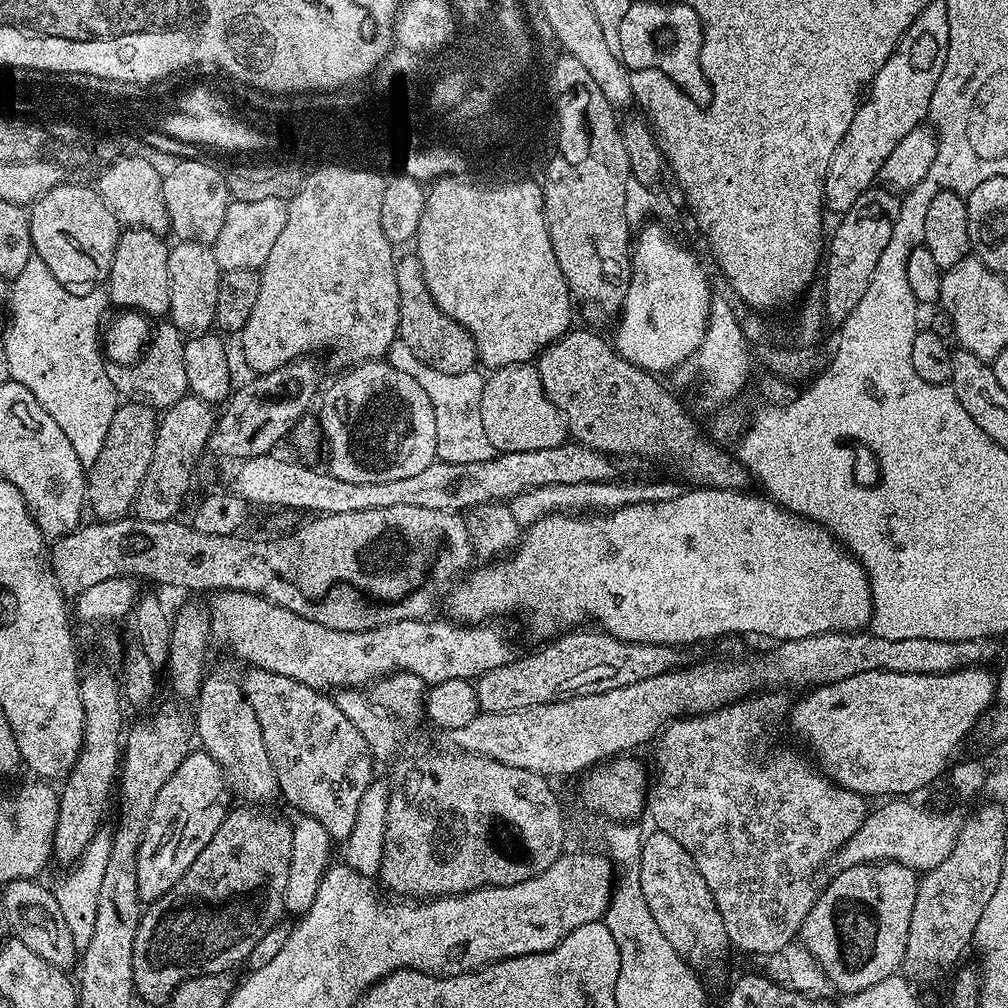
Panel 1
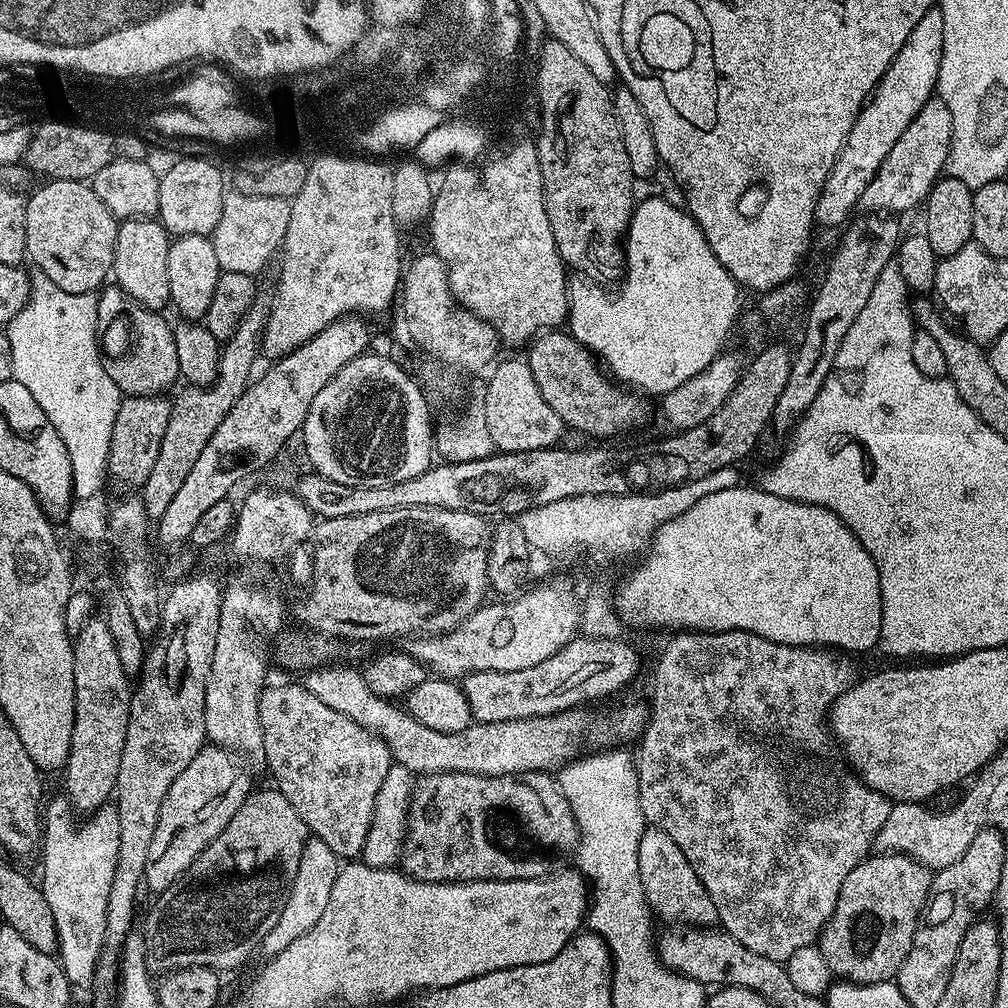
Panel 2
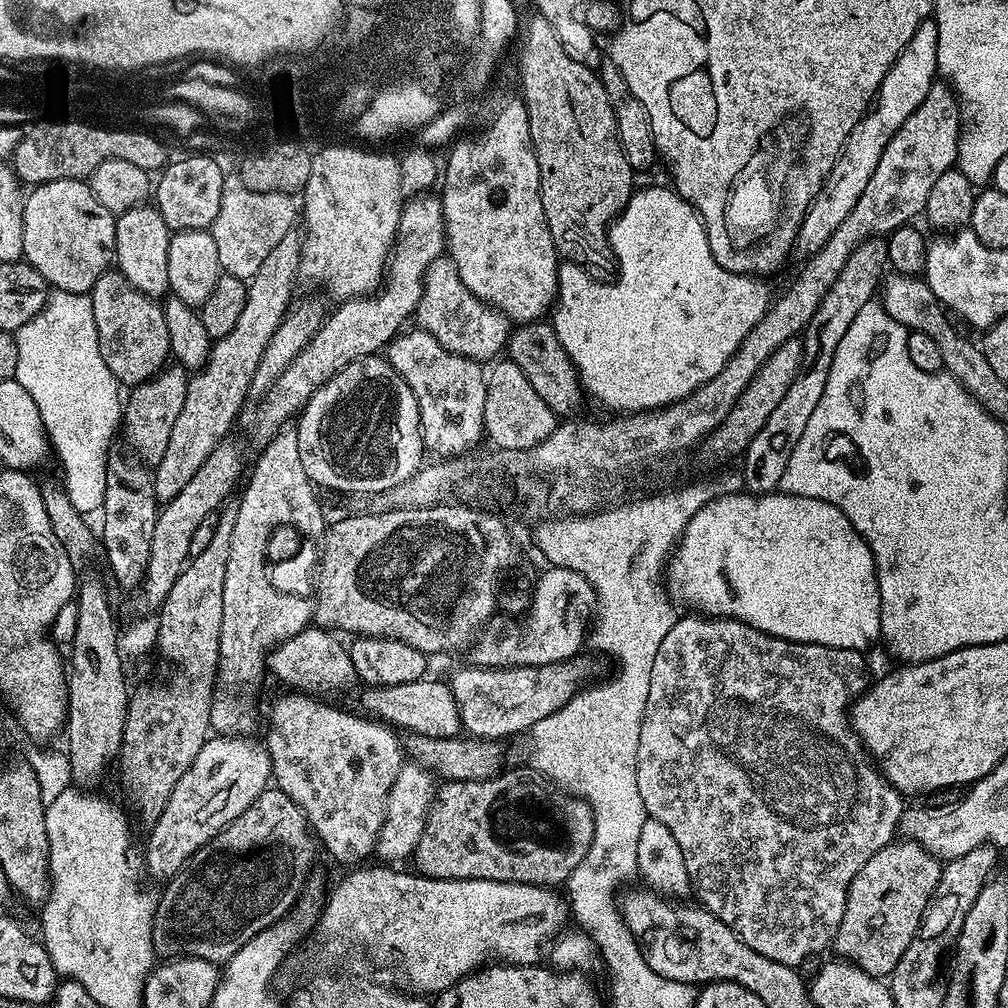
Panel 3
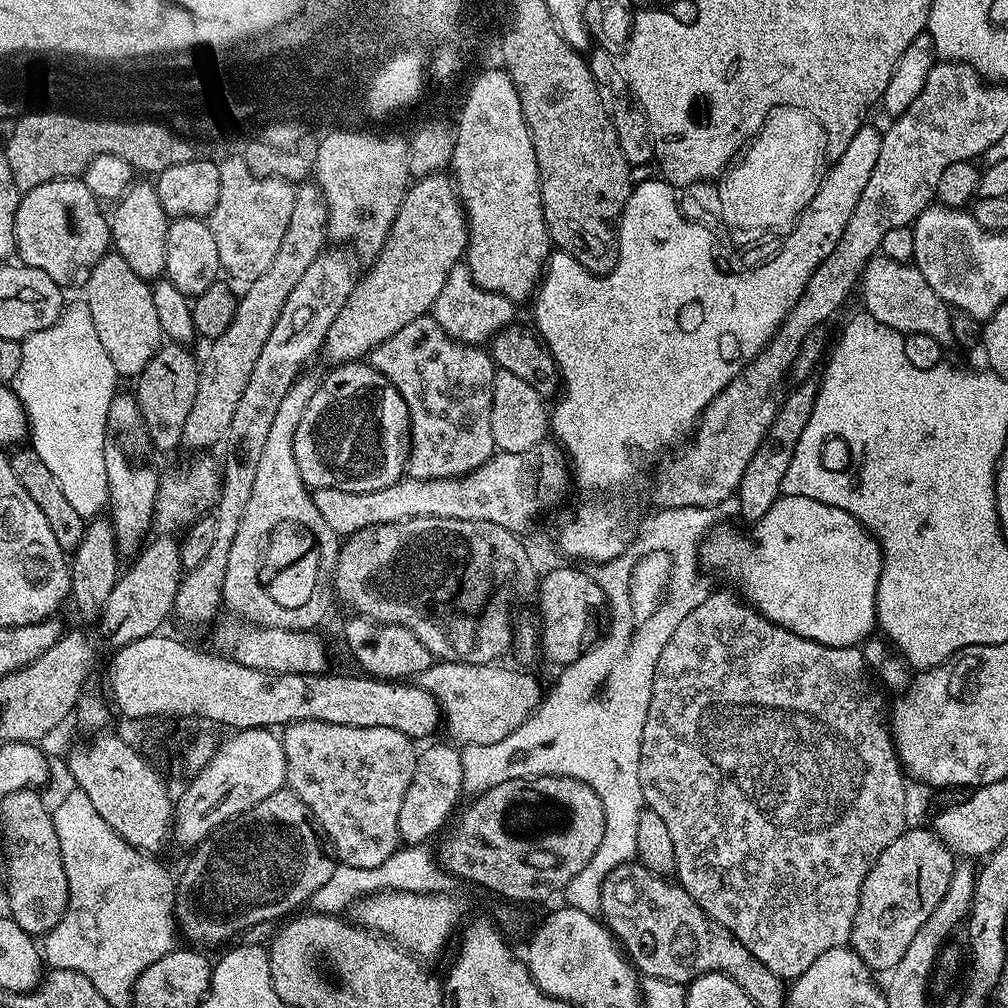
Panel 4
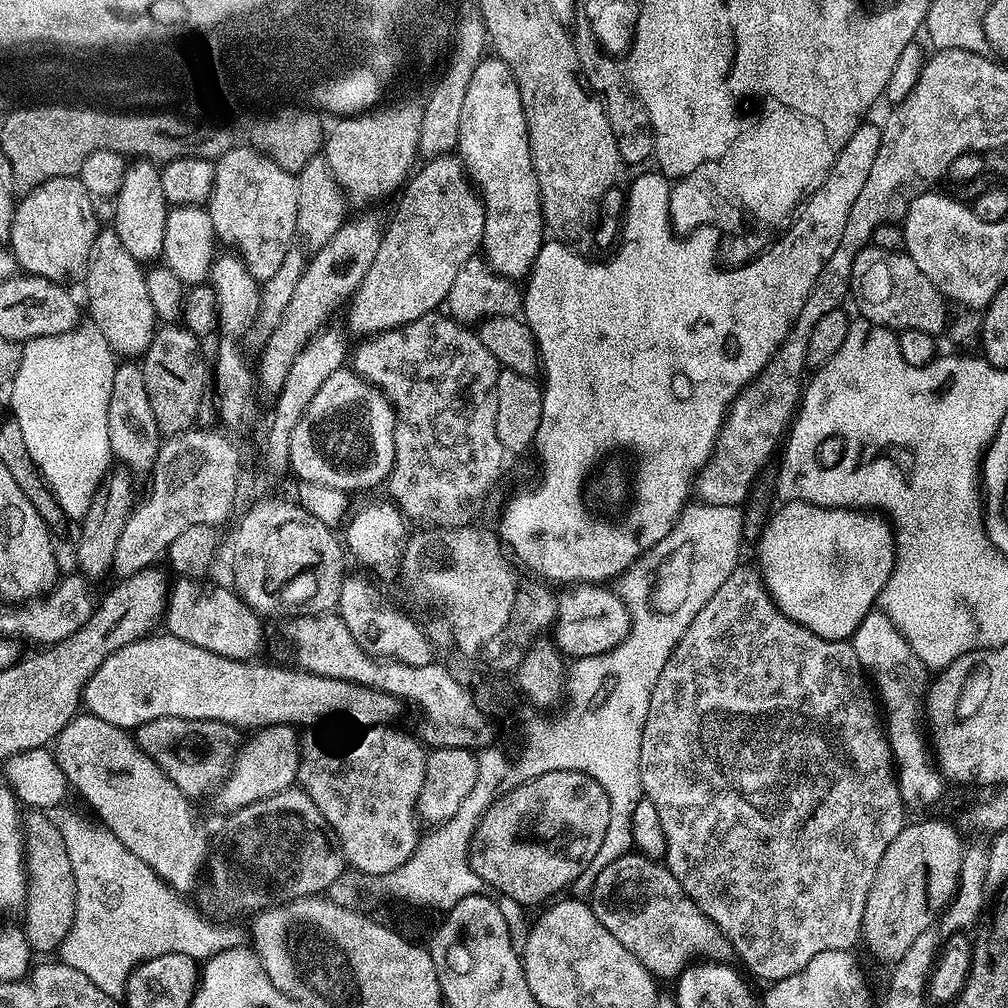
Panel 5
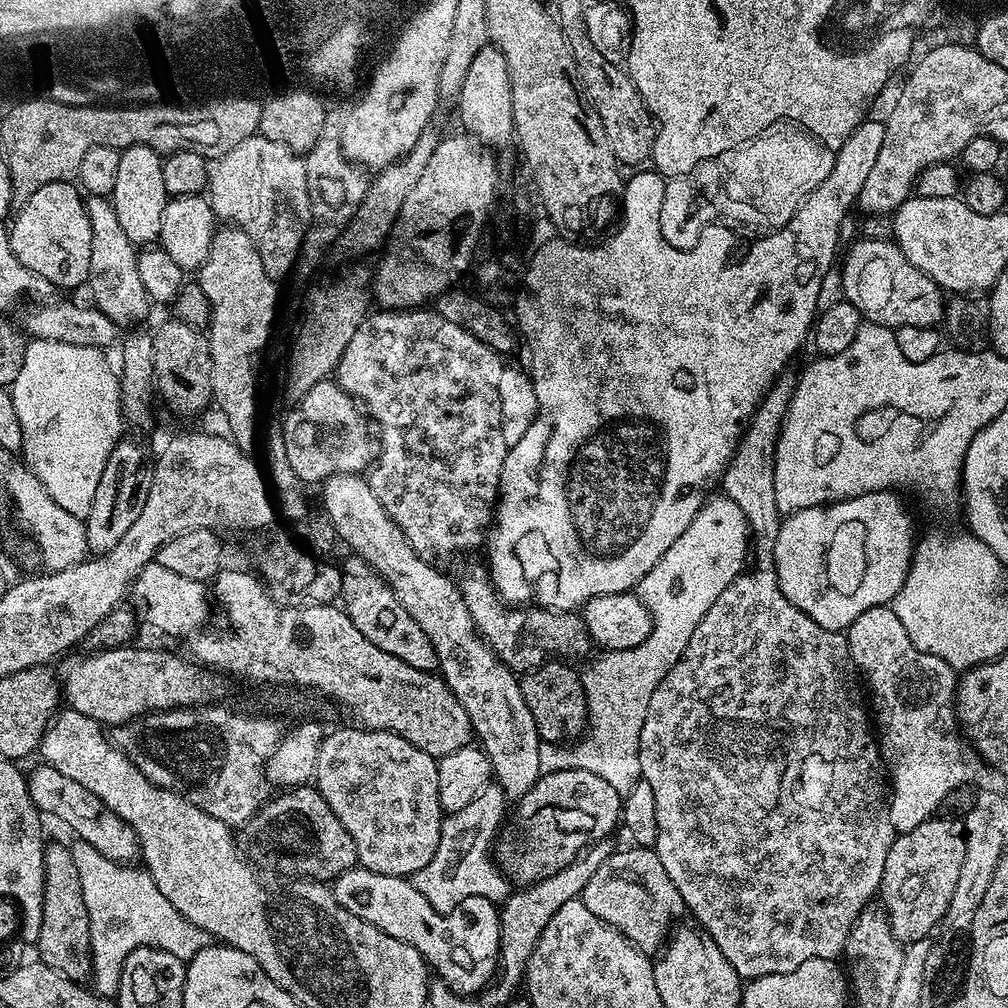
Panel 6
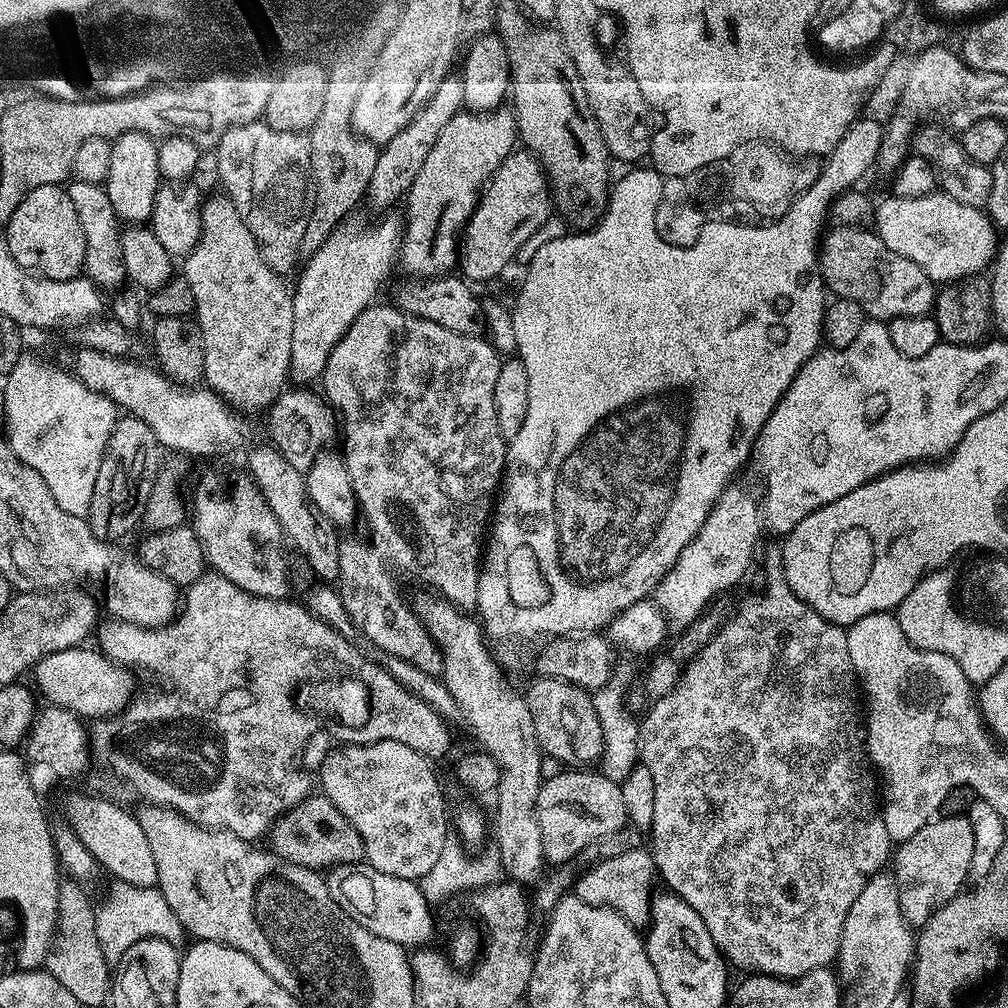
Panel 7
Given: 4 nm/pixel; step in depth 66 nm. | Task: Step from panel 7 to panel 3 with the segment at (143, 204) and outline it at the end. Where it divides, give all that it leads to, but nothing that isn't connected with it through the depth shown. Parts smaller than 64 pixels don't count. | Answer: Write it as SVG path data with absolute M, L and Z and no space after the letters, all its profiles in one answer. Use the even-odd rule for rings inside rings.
M154 206L131 208L116 216L116 259L114 264L124 275L126 282L130 282L130 286L134 286L134 290L153 298L164 298L169 295L170 261L166 258L166 254L170 254L171 237L172 232L166 226L162 214Z

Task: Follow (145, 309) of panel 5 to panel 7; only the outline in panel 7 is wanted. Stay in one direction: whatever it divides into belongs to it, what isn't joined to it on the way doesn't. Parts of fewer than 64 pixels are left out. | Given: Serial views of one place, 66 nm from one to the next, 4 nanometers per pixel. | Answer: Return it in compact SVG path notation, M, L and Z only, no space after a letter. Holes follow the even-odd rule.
M73 179L67 185L70 202L74 202L74 211L78 214L78 222L82 226L82 234L86 238L86 254L84 255L84 272L87 279L101 289L116 290L125 283L124 262L122 260L122 221L114 214L114 206L106 194L103 184L91 184Z

